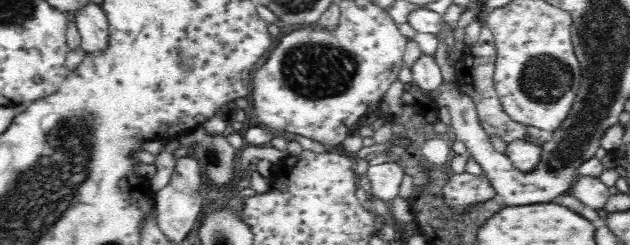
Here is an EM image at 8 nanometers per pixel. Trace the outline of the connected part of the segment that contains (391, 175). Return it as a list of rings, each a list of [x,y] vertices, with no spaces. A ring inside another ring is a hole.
[[[391,160],[385,163],[368,165],[367,173],[372,196],[388,203],[399,196],[400,183],[404,176],[403,168]]]

